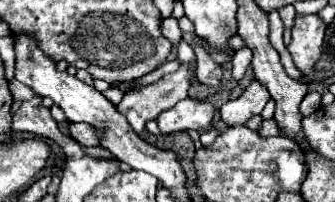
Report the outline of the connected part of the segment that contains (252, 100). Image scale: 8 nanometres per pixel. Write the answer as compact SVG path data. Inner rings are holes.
M253 81L239 99L227 101L221 107L221 121L229 127L245 125L253 115L261 115L265 103L271 99L271 95L265 91L265 87L257 81Z

